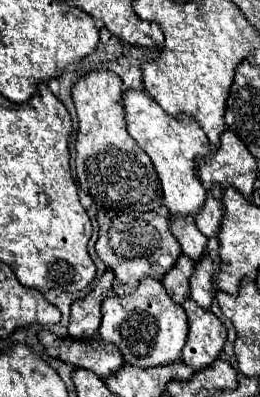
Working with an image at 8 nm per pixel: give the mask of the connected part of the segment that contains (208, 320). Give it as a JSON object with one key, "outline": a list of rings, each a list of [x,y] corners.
{"outline":[[[187,298],[183,308],[189,318],[189,334],[181,360],[193,370],[203,370],[203,366],[209,366],[223,350],[227,328],[211,310],[201,308],[193,298]]]}

